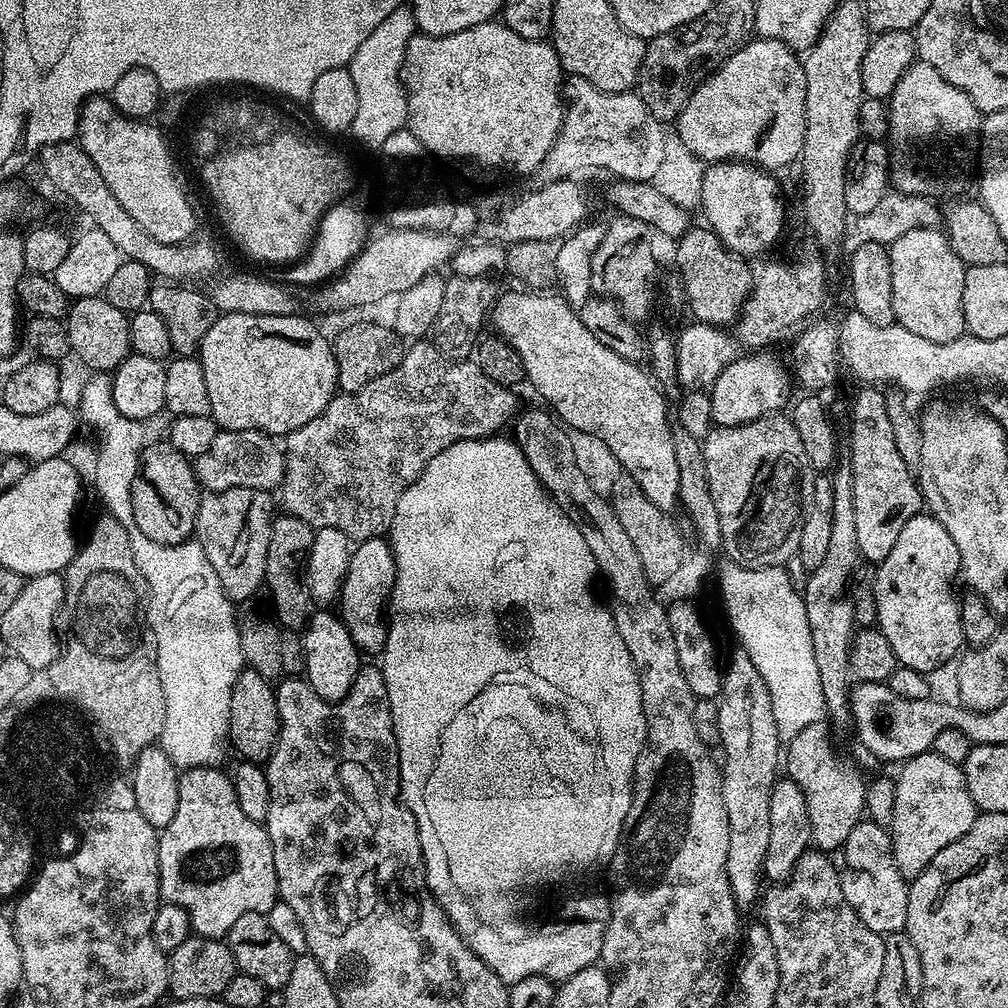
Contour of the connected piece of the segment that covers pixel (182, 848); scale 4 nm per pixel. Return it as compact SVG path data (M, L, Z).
M213 766L189 768L180 772L178 810L174 810L174 818L158 836L161 897L167 903L182 906L188 915L191 931L198 936L208 936L211 940L227 937L230 926L234 926L242 914L267 914L278 903L274 850L267 827L242 814L242 806L238 806L238 794L234 794L231 775L220 770Z

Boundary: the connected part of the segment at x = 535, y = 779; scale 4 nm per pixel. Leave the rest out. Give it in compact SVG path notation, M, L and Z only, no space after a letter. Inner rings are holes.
M493 434L485 436L482 440L459 440L450 446L446 446L446 450L442 450L442 454L434 454L434 458L430 458L426 470L422 470L422 474L402 494L402 498L398 498L398 506L394 510L392 526L386 533L392 546L392 557L396 563L396 581L392 587L390 597L390 619L387 621L388 637L382 653L382 659L384 659L382 667L386 678L386 694L390 694L390 714L394 722L394 734L398 742L398 754L400 756L400 794L404 807L410 809L416 819L420 845L424 855L424 871L428 877L429 892L436 897L440 907L448 913L450 922L455 926L457 934L466 941L471 949L476 950L478 956L505 983L513 984L521 981L522 978L539 975L548 976L554 982L563 982L570 979L574 974L578 974L578 970L593 967L599 961L596 959L602 956L604 952L604 932L608 928L610 915L609 901L605 897L603 900L600 896L591 896L588 892L582 893L581 896L575 896L572 892L556 892L548 900L548 912L550 915L556 916L564 908L564 916L568 920L555 920L552 916L536 916L535 910L532 909L532 899L535 898L536 891L539 888L548 888L551 884L561 884L564 888L570 887L571 884L584 884L588 880L587 872L594 871L599 864L600 867L607 865L618 843L618 833L624 828L626 814L630 814L636 763L640 757L640 751L648 743L648 727L646 726L646 714L642 706L640 683L638 682L636 667L632 661L632 655L630 650L626 650L626 642L622 642L622 638L618 634L609 605L607 603L600 604L599 598L596 597L596 580L598 584L596 559L594 554L590 554L590 546L586 546L586 538L582 534L582 530L554 503L546 489L540 485L540 479L536 477L534 470L530 470L530 462L526 462L520 445L516 443L515 439L503 440L502 437L503 435ZM467 912L481 920L480 936L468 925L468 920L464 917Z

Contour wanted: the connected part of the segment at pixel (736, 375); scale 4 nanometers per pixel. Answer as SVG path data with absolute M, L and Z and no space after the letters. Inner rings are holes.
M756 350L753 356L740 354L736 360L730 362L718 374L717 380L711 384L710 395L712 397L712 423L721 428L733 428L739 424L745 424L756 420L760 416L771 416L779 413L784 403L788 400L789 373L785 365L779 364L768 350Z

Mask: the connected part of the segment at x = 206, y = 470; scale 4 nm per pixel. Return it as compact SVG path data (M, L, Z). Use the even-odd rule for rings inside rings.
M238 430L217 431L206 454L195 457L194 471L201 489L221 492L231 488L257 488L263 492L279 489L284 480L284 454L281 445L265 432Z

